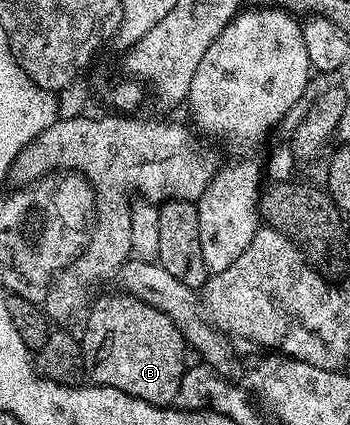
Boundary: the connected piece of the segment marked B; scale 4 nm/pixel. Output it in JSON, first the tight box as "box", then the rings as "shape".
{"box":[81,292,185,407],"shape":[[[116,292],[97,298],[86,311],[87,327],[81,333],[86,377],[94,385],[117,388],[137,400],[170,407],[171,401],[180,397],[185,369],[185,343],[173,319],[131,294]]]}

